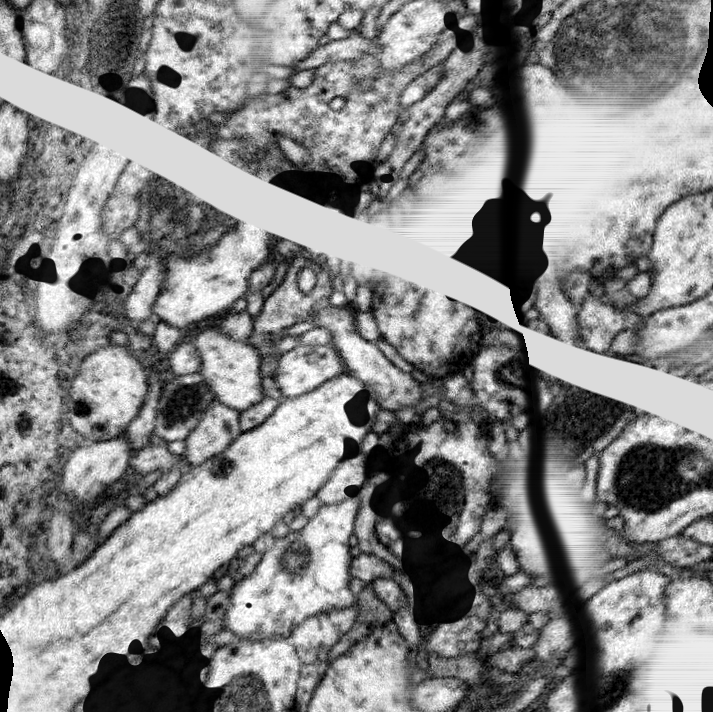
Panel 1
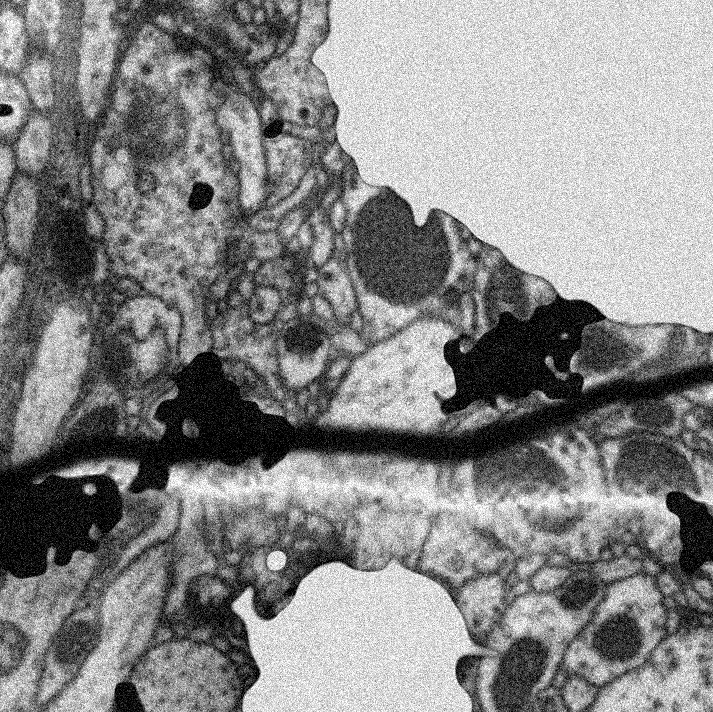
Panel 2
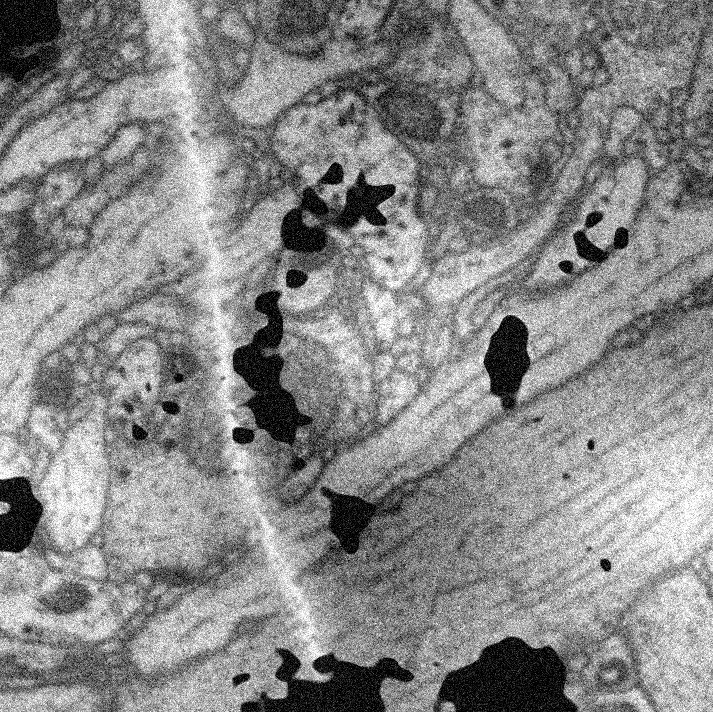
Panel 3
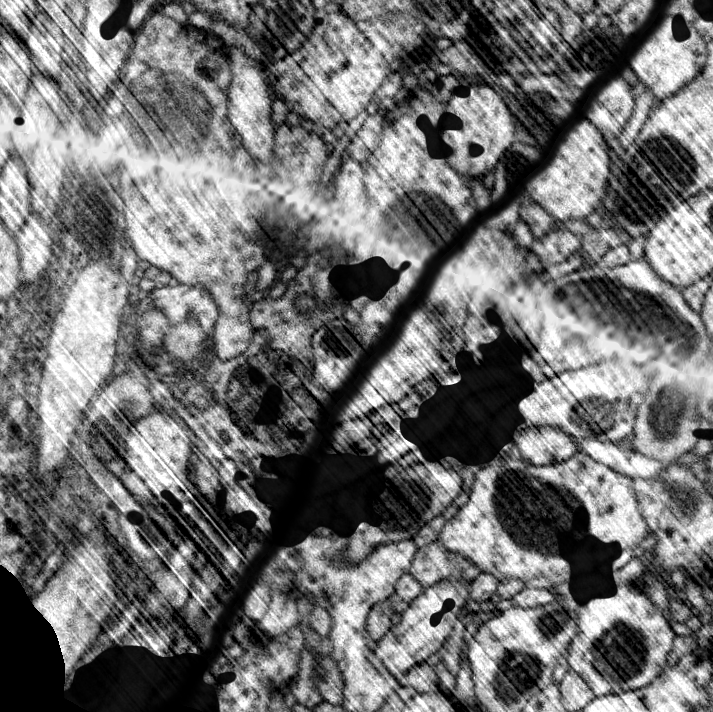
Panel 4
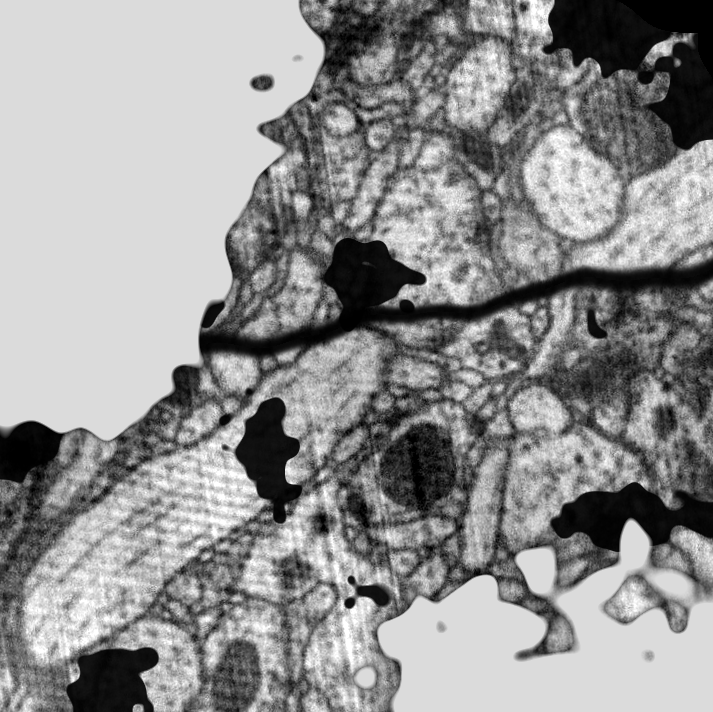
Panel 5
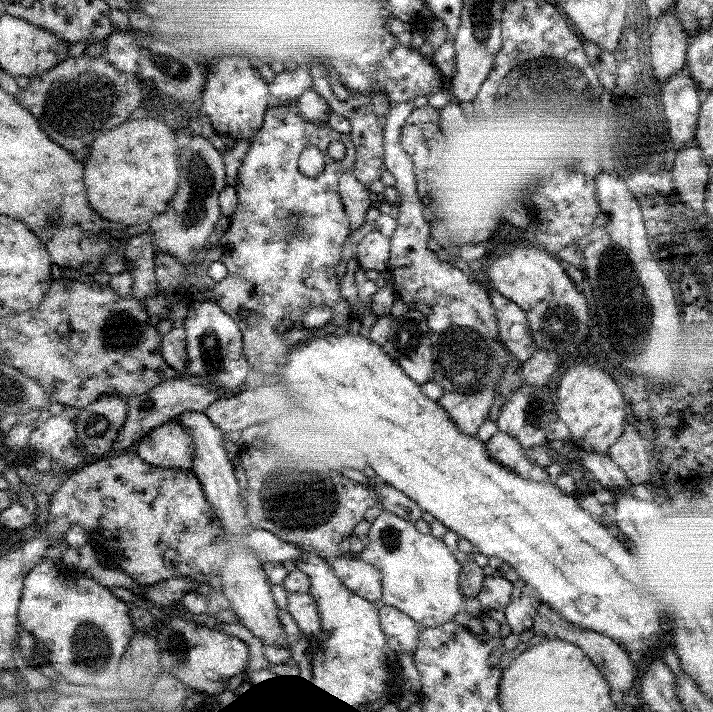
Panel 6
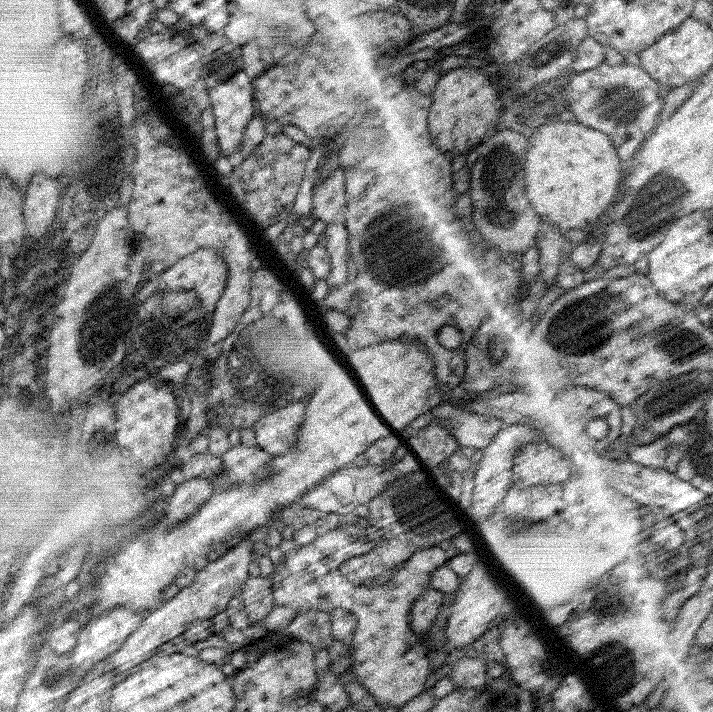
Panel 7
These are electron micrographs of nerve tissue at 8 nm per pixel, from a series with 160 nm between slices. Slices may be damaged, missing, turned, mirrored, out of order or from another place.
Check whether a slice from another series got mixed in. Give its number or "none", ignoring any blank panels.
3

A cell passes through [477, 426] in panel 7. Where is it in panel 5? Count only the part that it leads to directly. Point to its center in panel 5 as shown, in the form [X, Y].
[419, 375]

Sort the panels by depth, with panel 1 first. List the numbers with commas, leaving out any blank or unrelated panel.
1, 5, 6, 7, 4, 2

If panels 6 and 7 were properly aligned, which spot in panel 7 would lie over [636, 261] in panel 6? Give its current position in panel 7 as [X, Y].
[97, 257]

